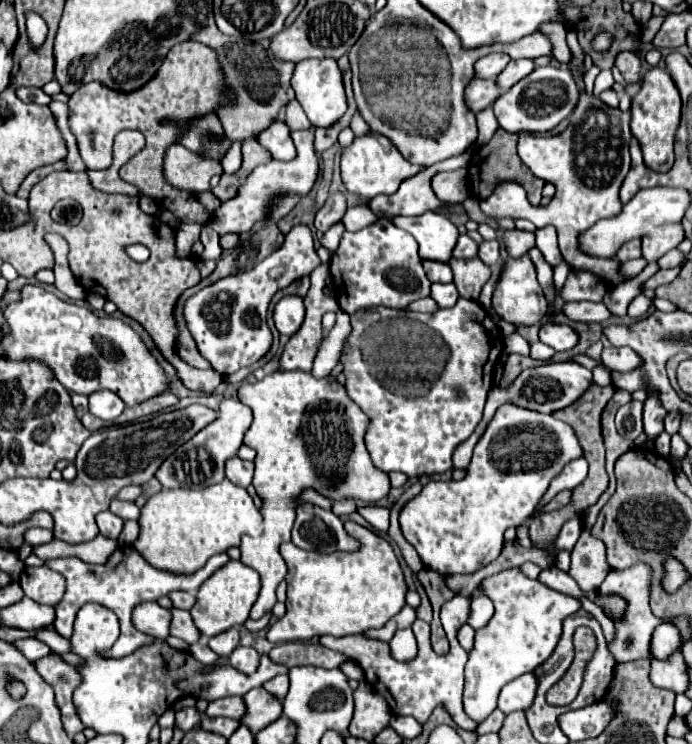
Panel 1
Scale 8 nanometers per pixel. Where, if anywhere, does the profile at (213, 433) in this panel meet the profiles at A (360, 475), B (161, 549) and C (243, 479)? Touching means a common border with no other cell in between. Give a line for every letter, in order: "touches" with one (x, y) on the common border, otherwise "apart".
A: touches (252, 416)
B: touches (193, 488)
C: touches (224, 463)

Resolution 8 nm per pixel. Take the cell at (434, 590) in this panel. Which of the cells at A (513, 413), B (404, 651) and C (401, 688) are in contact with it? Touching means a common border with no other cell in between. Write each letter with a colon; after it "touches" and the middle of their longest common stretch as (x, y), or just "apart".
A: touches (435, 571)
B: apart
C: touches (449, 599)

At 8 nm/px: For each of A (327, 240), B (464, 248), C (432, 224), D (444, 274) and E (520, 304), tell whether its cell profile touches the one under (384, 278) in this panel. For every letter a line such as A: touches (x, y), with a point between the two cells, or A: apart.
A: touches (339, 241)
B: apart
C: touches (408, 233)
D: touches (424, 271)
E: apart

